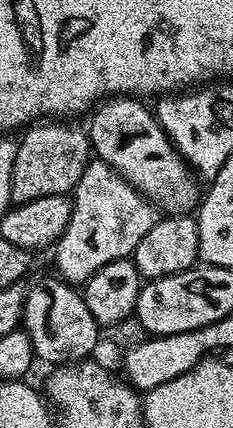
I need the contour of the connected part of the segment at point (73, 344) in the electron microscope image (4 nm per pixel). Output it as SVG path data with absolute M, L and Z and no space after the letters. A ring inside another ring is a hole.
M59 277L44 278L22 298L22 329L32 342L37 359L51 364L71 364L87 359L100 342L102 328L90 316L83 293Z

